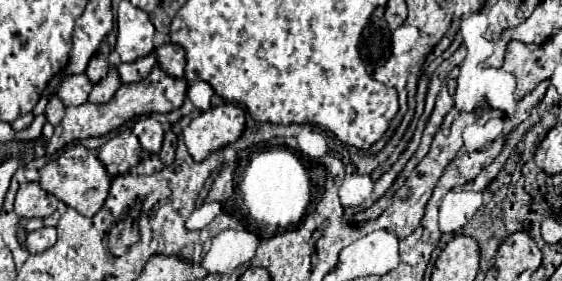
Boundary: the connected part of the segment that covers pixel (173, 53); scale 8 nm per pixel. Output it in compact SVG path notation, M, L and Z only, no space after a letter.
M163 44L161 48L155 50L157 52L157 62L159 68L173 76L173 78L183 78L183 68L185 68L185 52L181 46L175 44Z

